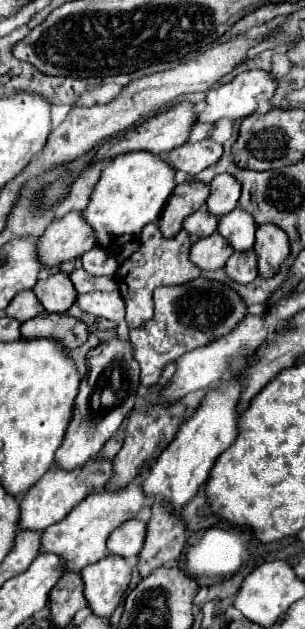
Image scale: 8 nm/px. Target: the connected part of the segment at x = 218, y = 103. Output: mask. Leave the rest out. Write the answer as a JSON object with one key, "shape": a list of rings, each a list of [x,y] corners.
{"shape":[[[250,69],[238,73],[230,83],[208,91],[206,109],[198,115],[198,123],[216,123],[224,117],[244,119],[254,115],[262,101],[270,101],[276,93],[278,79],[270,71]]]}

